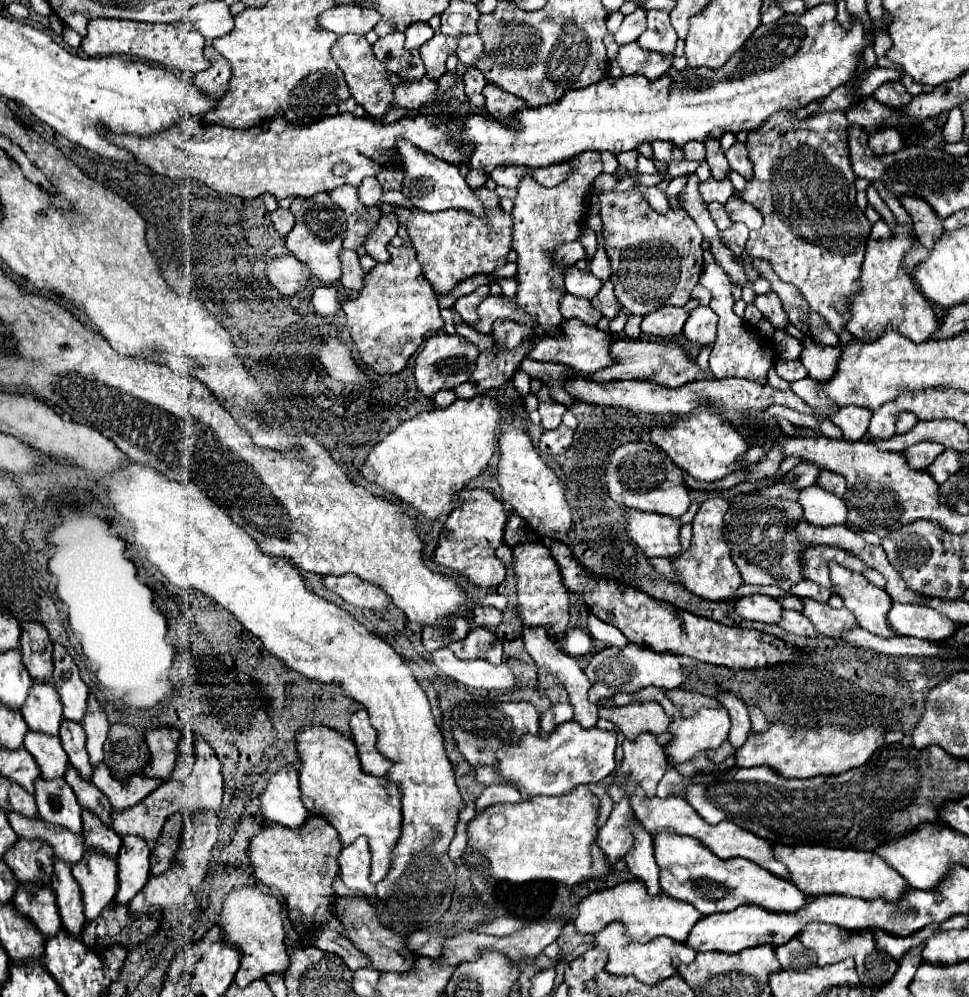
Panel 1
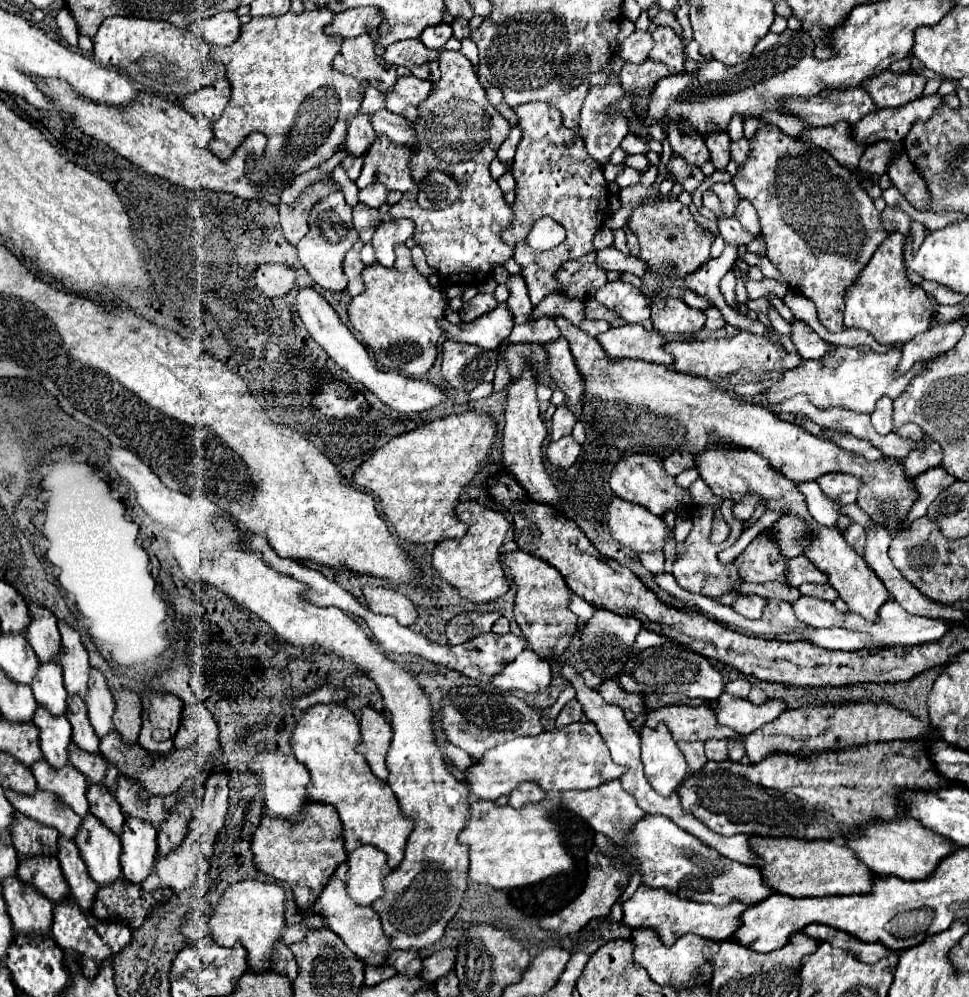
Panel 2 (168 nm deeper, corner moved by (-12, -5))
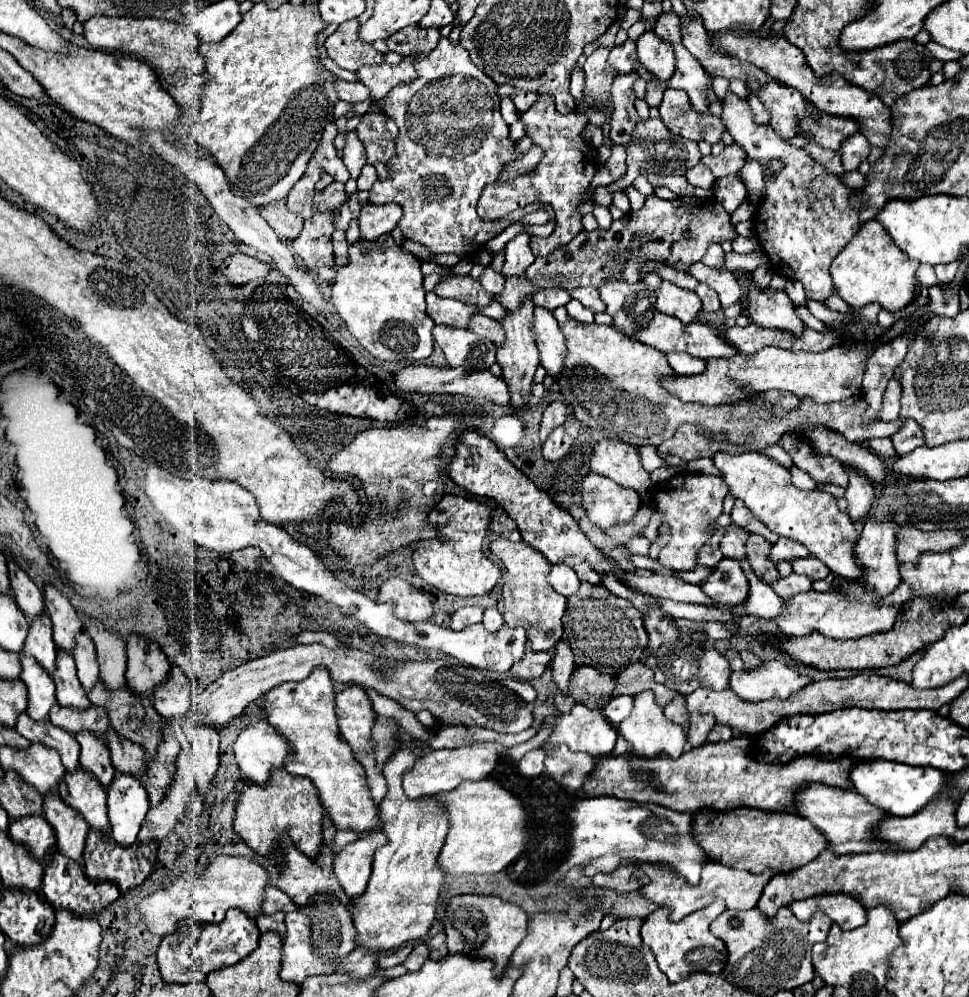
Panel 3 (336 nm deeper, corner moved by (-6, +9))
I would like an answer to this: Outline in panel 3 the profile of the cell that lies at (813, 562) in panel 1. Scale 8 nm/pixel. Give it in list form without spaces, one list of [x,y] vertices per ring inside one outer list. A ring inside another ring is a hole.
[[[778,538],[768,554],[768,558],[772,562],[782,562],[782,560],[790,560],[790,558],[806,558],[806,556],[810,556],[806,546],[802,546],[800,542],[788,540],[788,538]]]

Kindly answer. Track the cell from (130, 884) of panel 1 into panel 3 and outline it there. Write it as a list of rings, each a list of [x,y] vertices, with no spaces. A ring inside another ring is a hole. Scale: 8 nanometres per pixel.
[[[116,774],[106,788],[108,794],[108,822],[110,834],[122,846],[134,844],[140,824],[150,808],[148,794],[138,778],[132,774]]]

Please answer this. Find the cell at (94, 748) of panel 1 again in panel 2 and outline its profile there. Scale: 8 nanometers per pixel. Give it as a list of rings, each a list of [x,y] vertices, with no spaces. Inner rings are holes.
[[[92,668],[90,670],[90,690],[86,696],[86,706],[88,706],[88,718],[90,724],[94,726],[98,738],[104,738],[114,730],[112,724],[112,714],[116,710],[114,698],[106,686],[106,678],[100,670]]]

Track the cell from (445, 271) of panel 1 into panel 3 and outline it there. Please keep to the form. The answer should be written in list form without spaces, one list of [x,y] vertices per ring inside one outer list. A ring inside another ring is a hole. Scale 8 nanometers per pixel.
[[[440,38],[438,46],[430,54],[416,56],[414,68],[418,74],[416,80],[394,86],[386,98],[378,100],[380,110],[398,124],[400,134],[394,140],[396,156],[386,164],[388,178],[374,182],[374,190],[370,190],[370,202],[396,202],[402,206],[404,214],[398,222],[398,228],[406,240],[422,244],[432,254],[454,252],[460,258],[468,258],[508,226],[506,218],[482,220],[476,214],[476,202],[482,188],[494,182],[504,166],[514,162],[516,140],[510,140],[510,128],[500,114],[500,98],[496,94],[494,80],[470,62],[462,46],[454,46],[448,38]]]

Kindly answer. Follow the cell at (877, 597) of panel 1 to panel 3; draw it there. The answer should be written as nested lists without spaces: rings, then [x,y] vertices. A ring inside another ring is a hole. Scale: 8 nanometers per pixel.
[[[718,452],[714,456],[714,466],[722,472],[730,494],[740,498],[772,532],[804,544],[810,554],[822,560],[834,574],[856,580],[864,572],[856,564],[853,554],[860,535],[850,522],[850,516],[838,510],[836,498],[832,494],[820,490],[798,490],[790,482],[790,472],[784,466],[758,452],[744,452],[736,456]]]

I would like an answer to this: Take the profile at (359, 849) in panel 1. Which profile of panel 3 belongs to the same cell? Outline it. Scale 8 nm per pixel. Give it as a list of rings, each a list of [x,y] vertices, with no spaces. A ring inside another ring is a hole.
[[[382,832],[362,834],[356,842],[348,844],[334,856],[334,874],[348,894],[348,898],[360,896],[366,890],[366,884],[372,874],[374,852],[386,844]]]

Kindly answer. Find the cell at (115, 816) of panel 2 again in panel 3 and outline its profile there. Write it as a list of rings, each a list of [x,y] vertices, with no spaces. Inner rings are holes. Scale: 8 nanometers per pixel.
[[[74,734],[80,744],[80,766],[92,772],[102,786],[108,786],[116,774],[112,762],[110,762],[110,750],[104,742],[98,742],[94,734]]]

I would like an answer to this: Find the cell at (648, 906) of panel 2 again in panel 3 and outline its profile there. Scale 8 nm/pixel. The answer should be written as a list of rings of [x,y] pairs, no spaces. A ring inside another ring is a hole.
[[[704,862],[700,882],[688,884],[686,878],[682,878],[682,874],[674,872],[674,868],[666,866],[666,864],[644,864],[642,870],[650,876],[650,884],[642,888],[644,898],[648,898],[650,902],[654,902],[658,906],[668,906],[672,910],[672,914],[670,914],[672,922],[678,922],[684,916],[688,916],[696,910],[702,910],[704,906],[712,904],[716,898],[724,898],[726,906],[730,910],[750,910],[758,904],[758,898],[762,896],[766,882],[770,882],[770,878],[776,876],[774,870],[764,870],[762,874],[752,874],[746,870],[736,870],[736,868],[724,866],[720,862]]]

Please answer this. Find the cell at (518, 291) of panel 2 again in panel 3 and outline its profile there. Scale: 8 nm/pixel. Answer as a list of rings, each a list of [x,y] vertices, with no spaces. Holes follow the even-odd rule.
[[[518,232],[504,248],[506,252],[506,262],[504,262],[504,268],[502,268],[502,274],[504,276],[512,276],[512,274],[518,274],[522,276],[524,270],[536,260],[536,256],[532,254],[530,250],[530,238],[532,234],[528,232]]]

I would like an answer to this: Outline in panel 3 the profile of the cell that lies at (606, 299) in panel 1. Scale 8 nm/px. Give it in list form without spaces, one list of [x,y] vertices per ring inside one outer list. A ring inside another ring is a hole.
[[[588,286],[588,288],[576,288],[576,290],[572,290],[570,294],[572,294],[572,298],[580,300],[584,308],[588,308],[588,310],[592,310],[592,312],[604,312],[604,310],[606,310],[606,306],[604,306],[598,290],[592,288],[592,286]]]

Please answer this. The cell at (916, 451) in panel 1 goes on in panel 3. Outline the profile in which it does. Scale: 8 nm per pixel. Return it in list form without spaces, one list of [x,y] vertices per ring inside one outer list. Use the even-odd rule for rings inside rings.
[[[906,418],[902,422],[902,426],[900,426],[900,430],[892,436],[892,442],[894,442],[894,448],[896,448],[898,456],[904,456],[904,454],[908,454],[914,448],[918,448],[918,446],[924,444],[922,428],[914,420]]]

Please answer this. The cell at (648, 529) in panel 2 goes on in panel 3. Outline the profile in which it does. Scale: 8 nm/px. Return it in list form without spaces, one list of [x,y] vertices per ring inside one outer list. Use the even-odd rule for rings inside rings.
[[[594,472],[582,480],[580,494],[590,522],[600,528],[630,522],[642,506],[636,490],[618,486],[616,482]]]

